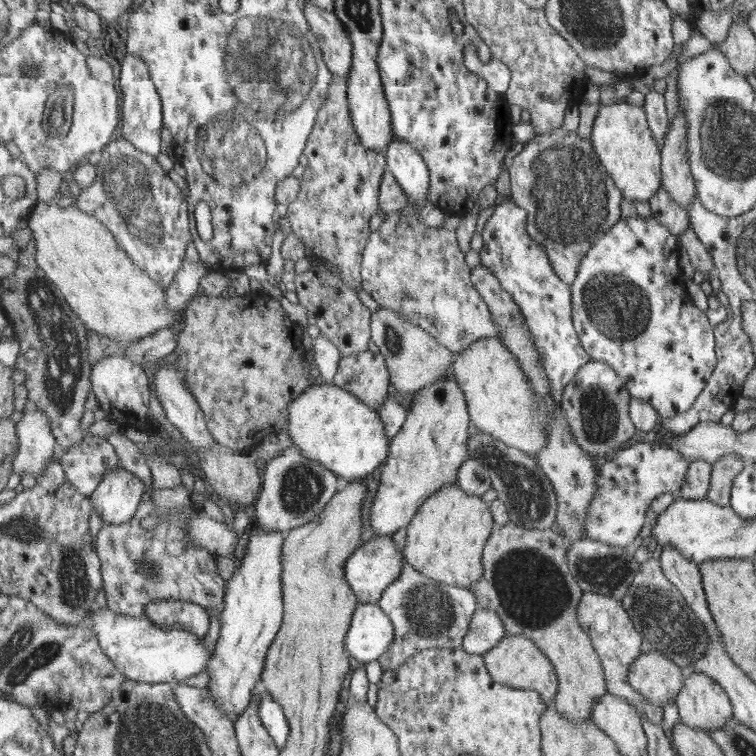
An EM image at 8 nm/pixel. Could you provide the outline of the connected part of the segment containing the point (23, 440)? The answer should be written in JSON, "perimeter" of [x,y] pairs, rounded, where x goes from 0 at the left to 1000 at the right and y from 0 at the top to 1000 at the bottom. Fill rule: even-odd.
{"perimeter":[[[37,534],[29,545],[30,552],[21,561],[26,587],[17,608],[17,624],[38,624],[49,632],[60,626],[65,610],[78,599],[78,589],[60,545],[44,534]]]}

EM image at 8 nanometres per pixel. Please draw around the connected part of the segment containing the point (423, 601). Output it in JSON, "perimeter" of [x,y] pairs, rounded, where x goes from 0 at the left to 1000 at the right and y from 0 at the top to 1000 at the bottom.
{"perimeter":[[[541,743],[533,746],[530,762],[509,780],[500,798],[522,828],[522,849],[500,873],[509,888],[530,884],[544,868],[565,861],[565,857],[610,856],[620,836],[626,813],[634,803],[627,778],[573,767],[557,759]]]}

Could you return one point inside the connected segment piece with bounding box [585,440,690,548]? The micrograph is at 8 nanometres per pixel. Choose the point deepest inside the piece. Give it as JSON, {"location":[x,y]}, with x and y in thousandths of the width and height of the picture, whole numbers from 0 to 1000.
{"location":[833,632]}

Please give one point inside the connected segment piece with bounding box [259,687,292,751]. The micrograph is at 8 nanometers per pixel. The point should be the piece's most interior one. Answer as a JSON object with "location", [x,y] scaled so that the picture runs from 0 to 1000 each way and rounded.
{"location":[360,943]}

